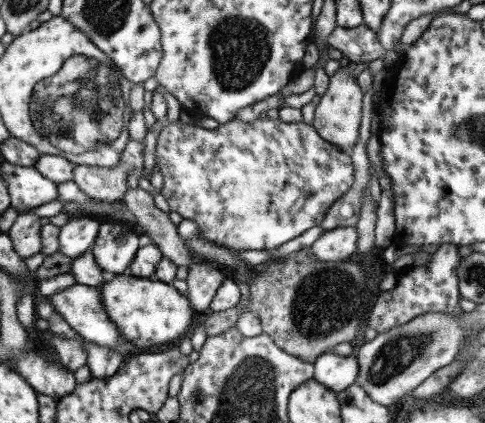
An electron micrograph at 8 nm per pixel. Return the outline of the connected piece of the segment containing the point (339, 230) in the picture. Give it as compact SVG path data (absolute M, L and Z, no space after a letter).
M337 227L326 230L309 247L321 262L339 262L352 258L357 250L355 227Z

